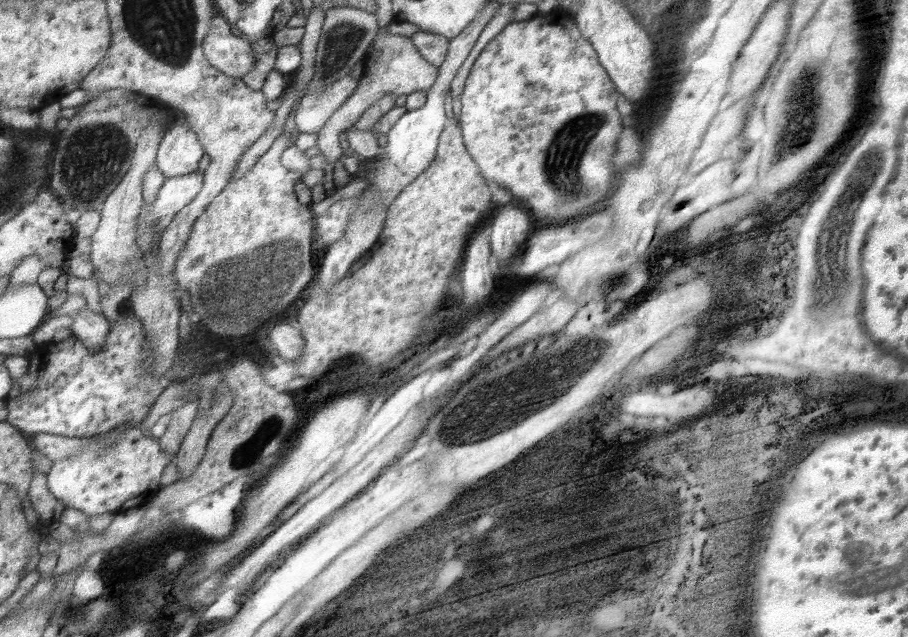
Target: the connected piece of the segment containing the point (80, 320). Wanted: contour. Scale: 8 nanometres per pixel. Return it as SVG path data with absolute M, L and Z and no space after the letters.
M89 306L73 316L73 334L85 340L87 346L101 346L107 342L109 332L113 330L113 324L103 316L103 312L95 312Z

